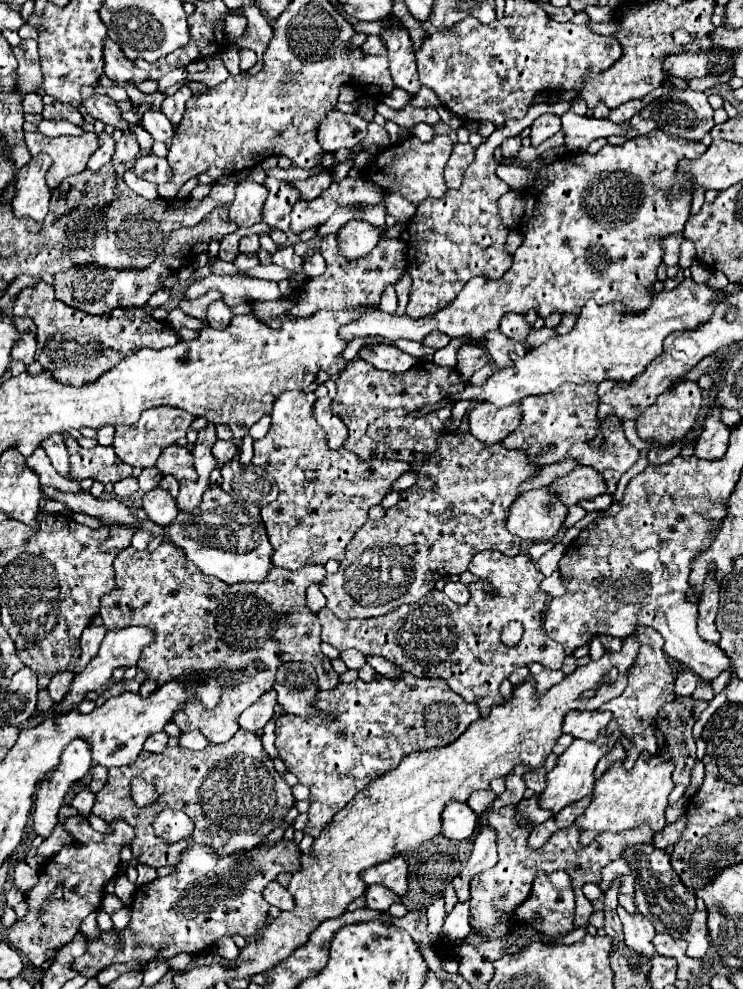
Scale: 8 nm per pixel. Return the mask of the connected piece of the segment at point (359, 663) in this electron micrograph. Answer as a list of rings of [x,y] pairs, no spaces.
[[[342,650],[342,652],[340,652],[340,658],[342,658],[344,664],[346,664],[348,668],[352,668],[352,670],[360,670],[360,668],[366,664],[364,654],[358,652],[358,650]]]

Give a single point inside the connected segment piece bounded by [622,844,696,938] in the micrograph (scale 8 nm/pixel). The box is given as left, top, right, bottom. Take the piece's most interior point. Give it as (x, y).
(658, 893)

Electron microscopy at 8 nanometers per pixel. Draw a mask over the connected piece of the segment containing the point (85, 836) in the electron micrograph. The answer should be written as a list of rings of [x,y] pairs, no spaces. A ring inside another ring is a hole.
[[[70,816],[64,826],[78,842],[82,842],[82,846],[62,848],[56,856],[48,860],[48,864],[40,870],[40,882],[28,892],[26,920],[16,922],[14,928],[8,930],[10,944],[18,952],[22,952],[32,962],[32,966],[42,966],[46,960],[46,950],[62,948],[62,944],[68,944],[78,934],[82,920],[90,912],[100,910],[104,884],[118,874],[120,848],[124,842],[132,842],[134,838],[134,828],[130,828],[122,820],[112,824],[112,830],[114,830],[112,834],[96,832],[90,826],[90,822],[82,816]],[[56,884],[62,884],[64,888],[62,900],[50,898],[50,892],[56,888]],[[40,910],[42,910],[42,916],[38,916]]]

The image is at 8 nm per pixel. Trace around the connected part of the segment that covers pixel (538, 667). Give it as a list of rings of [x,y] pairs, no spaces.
[[[530,664],[528,670],[530,670],[530,674],[532,674],[534,682],[536,682],[536,686],[534,686],[536,694],[540,694],[540,696],[546,694],[546,690],[550,690],[554,684],[564,680],[562,670],[548,670],[542,664]]]

